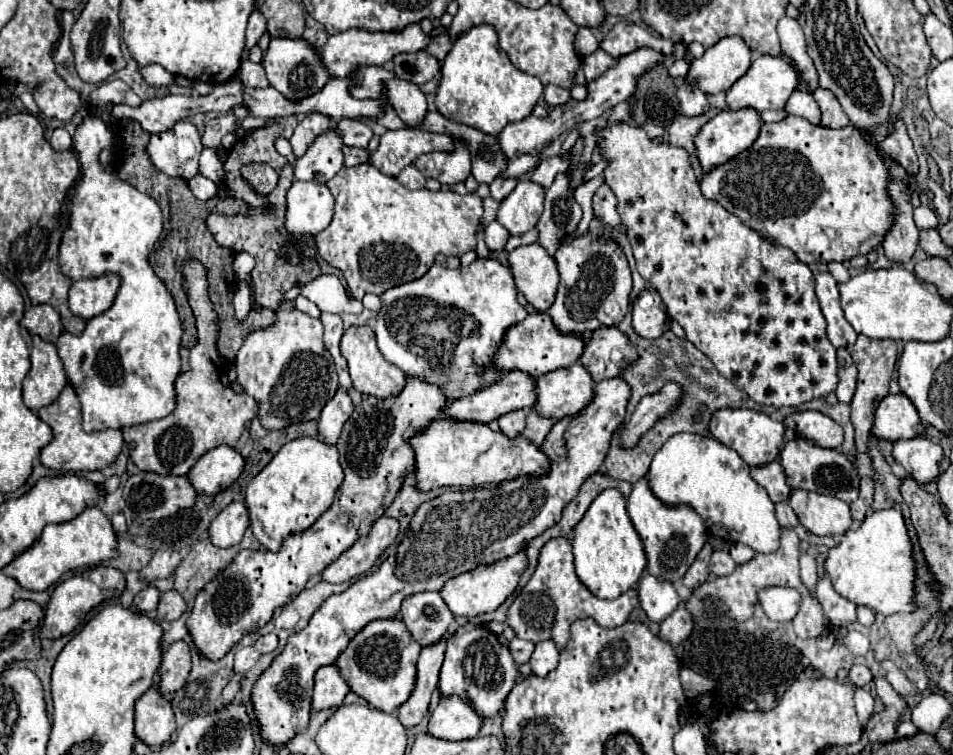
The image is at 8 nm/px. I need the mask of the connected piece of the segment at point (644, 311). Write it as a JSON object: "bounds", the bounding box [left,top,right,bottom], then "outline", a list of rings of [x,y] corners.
{"bounds":[633,288,671,338],"outline":[[[645,288],[633,302],[633,328],[643,338],[659,338],[671,328],[671,320],[657,290]]]}

